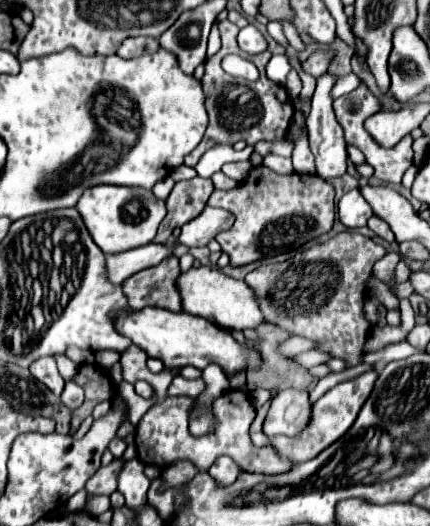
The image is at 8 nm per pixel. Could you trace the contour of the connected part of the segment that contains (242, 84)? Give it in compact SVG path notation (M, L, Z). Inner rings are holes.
M223 20L219 24L219 32L221 32L221 50L207 58L205 62L205 76L201 80L203 84L203 92L205 92L205 108L209 114L209 126L205 130L203 140L199 142L199 146L185 158L187 166L195 166L199 162L199 158L203 156L203 152L215 144L233 144L237 140L245 140L247 144L255 144L259 140L285 140L285 134L289 130L291 118L293 118L293 102L287 94L287 90L275 82L271 82L265 76L265 64L271 58L271 52L261 52L257 56L249 56L245 54L239 46L237 46L237 32L239 28L235 24L231 24L229 20ZM227 54L239 54L245 60L251 60L257 68L259 68L259 80L257 82L249 82L245 78L235 78L225 74L225 70L221 68L221 60Z

